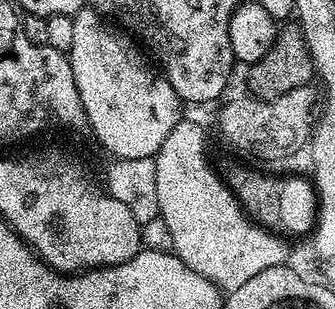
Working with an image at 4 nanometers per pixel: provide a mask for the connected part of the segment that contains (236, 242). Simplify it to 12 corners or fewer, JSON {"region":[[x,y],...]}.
{"region":[[206,126],[156,153],[172,252],[222,291],[286,264],[213,170]]}

